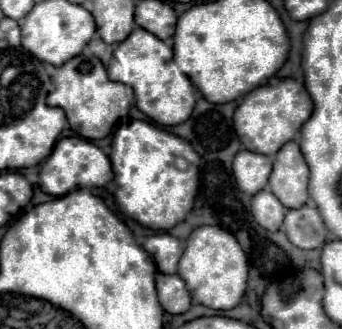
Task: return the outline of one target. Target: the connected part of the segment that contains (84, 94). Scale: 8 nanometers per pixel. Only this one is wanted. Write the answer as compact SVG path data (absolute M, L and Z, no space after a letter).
M78 55L66 61L62 67L58 67L54 83L56 87L48 95L48 105L62 107L72 131L84 139L104 139L112 131L112 127L128 115L134 101L132 89L124 83L110 81L102 61L92 55Z

